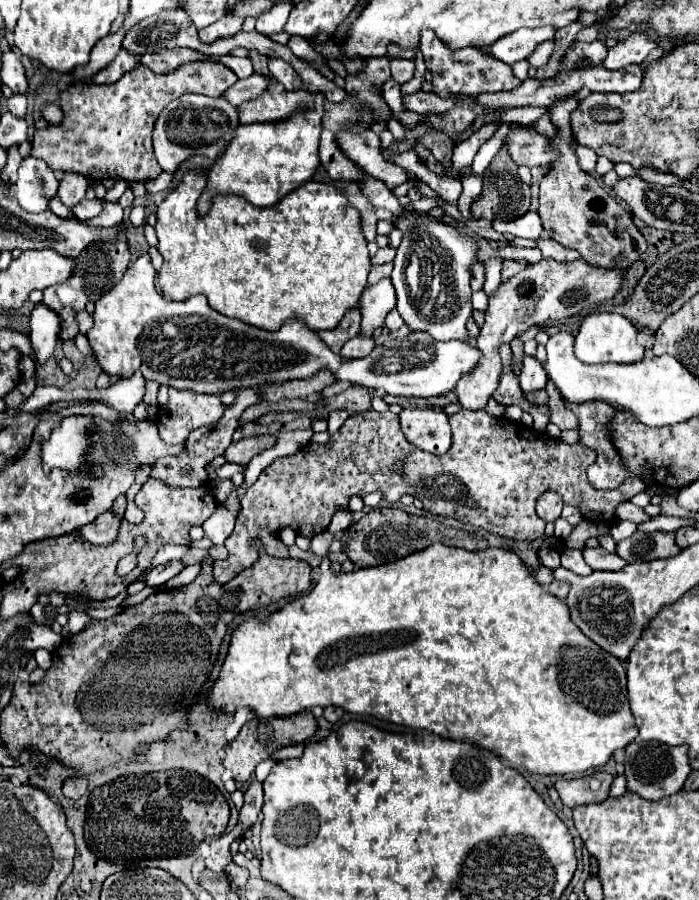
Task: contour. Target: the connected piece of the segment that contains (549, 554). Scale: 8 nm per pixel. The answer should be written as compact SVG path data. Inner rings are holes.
M541 548L539 550L539 560L543 566L547 566L549 570L555 570L559 566L559 552L553 548Z

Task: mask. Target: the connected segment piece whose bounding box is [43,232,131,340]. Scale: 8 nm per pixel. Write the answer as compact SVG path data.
M117 232L115 238L111 238L111 240L95 242L91 246L87 246L75 258L75 270L73 270L71 278L65 284L51 286L51 288L45 290L43 304L53 308L65 320L65 328L61 332L61 340L77 336L77 332L79 332L79 328L77 328L77 314L81 310L85 310L87 302L95 302L101 296L105 296L125 276L125 272L129 268L129 260L131 260L131 252L129 252L129 246L127 246L127 238L125 238L123 232Z

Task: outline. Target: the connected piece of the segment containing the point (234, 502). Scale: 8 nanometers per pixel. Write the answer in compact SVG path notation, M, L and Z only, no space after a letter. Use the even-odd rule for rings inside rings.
M237 486L231 488L231 494L229 494L229 498L223 502L223 506L225 506L233 516L237 516L237 514L241 512L241 500L237 498Z

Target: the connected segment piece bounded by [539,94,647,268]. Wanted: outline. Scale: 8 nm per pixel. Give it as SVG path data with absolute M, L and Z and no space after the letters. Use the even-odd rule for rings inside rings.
M581 94L559 98L551 108L547 108L551 116L551 124L557 128L557 136L549 140L551 150L557 152L557 160L551 164L549 172L543 176L539 184L539 216L543 228L549 232L553 240L565 244L565 248L577 250L587 264L597 268L621 266L627 268L631 262L639 260L639 256L647 250L647 240L633 224L631 214L609 194L595 176L583 172L577 164L577 154L573 148L573 136L569 126L571 112L579 106Z

